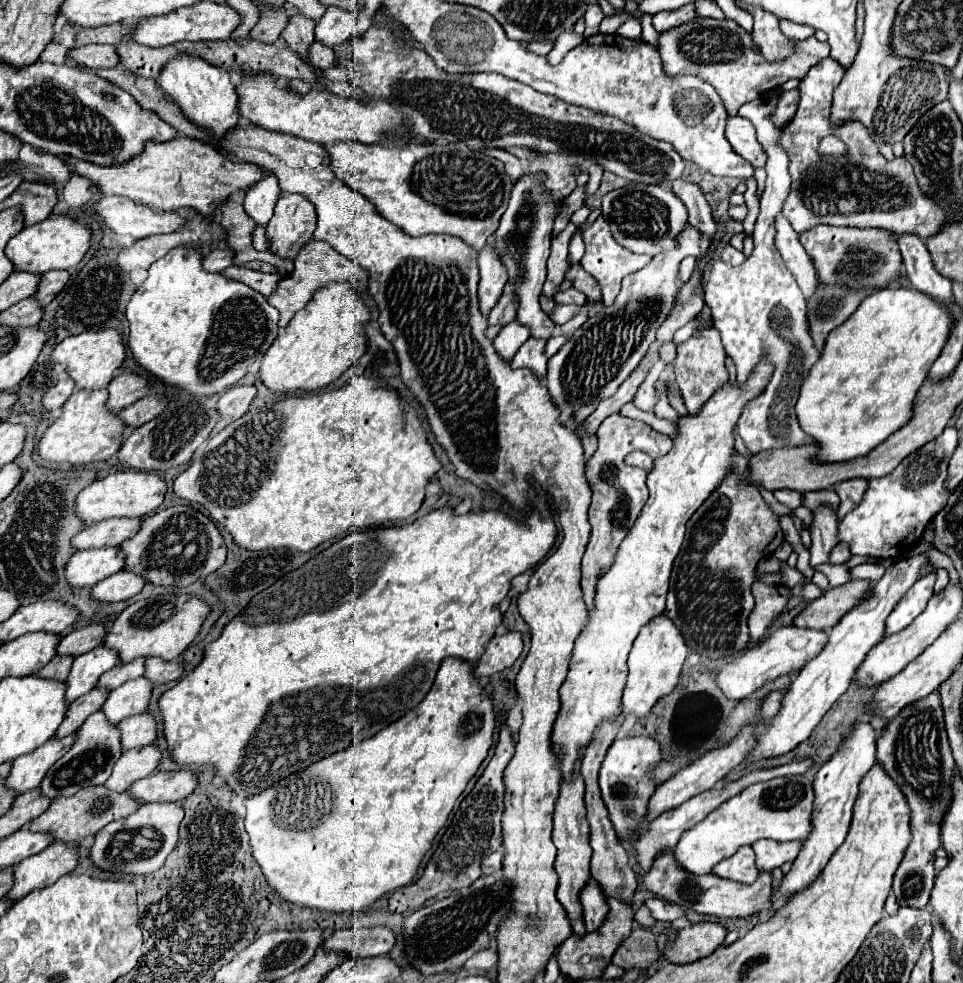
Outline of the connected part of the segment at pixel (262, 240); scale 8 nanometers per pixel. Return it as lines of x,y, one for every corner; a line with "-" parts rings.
257,226
253,234
253,247
257,251
264,251
268,248
268,243
265,235
265,229
262,226

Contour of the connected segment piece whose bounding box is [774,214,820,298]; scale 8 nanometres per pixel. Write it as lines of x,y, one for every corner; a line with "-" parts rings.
776,216
776,248
782,254
786,268
792,272
792,276
796,278
804,298
814,296
820,280
816,276
814,264
810,260
810,256
804,252
798,234
792,230
792,226
788,224
788,220
784,220
784,216

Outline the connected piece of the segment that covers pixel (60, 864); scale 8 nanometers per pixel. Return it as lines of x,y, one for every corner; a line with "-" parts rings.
50,844
40,854
34,854
32,858
26,858
12,868
14,884
2,900
16,902
34,890
54,884
60,876
74,870
76,860
78,848
66,844

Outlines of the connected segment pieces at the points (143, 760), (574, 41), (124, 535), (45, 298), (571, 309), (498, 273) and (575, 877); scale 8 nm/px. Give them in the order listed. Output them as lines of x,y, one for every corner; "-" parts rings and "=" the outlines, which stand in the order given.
150,744
148,748
136,748
132,752
124,752
120,760
114,764
110,778
104,782
104,788
114,792
124,792
132,782
152,774
160,760
160,752
=
566,32
566,34
562,34
562,36
556,40
552,52
546,56
548,64
558,64
558,62
562,62
562,58
564,58
572,48
576,48
576,46
580,44
580,40
584,40
584,36
580,36
580,34
576,34
576,32
=
106,520
104,524
86,526
72,538
72,548
90,550
120,546
124,540
132,538
140,530
140,522
142,520
=
52,270
52,272
46,272
40,276
40,284
38,284
38,290
34,292
34,300
40,304
40,306
48,306
54,296
64,288
64,284
68,282
70,274
66,270
=
557,303
556,308
549,315
551,320
558,326
570,320
575,312
580,309
577,305
564,305
=
484,246
478,256
478,268
480,268
480,286
478,286
480,312
488,316
488,312
500,300
508,276
504,276
504,264
500,264
496,256
492,256
492,250
488,246
=
576,764
576,772
574,778
570,782
562,780
562,788
560,788
560,796
556,800
556,812
554,812
554,846
558,848
558,856
554,862
554,868
558,872
560,884
558,884
558,900
560,904
566,908
568,918
572,920
572,930
576,934
586,934
584,922
578,918
580,916
580,904
576,904
576,892
580,892
580,888
584,888
584,880
588,880
590,876
590,856
592,856
592,848
588,844
588,836
590,836
590,828
586,822
586,808
584,808
584,780
580,776
578,764

